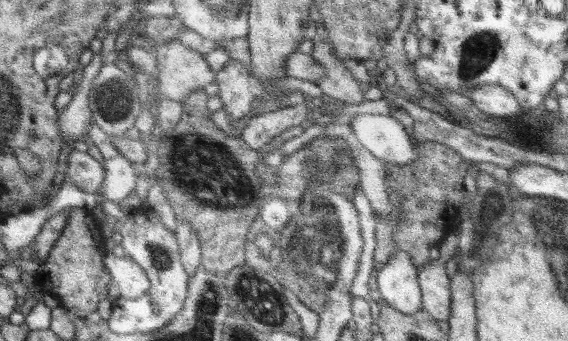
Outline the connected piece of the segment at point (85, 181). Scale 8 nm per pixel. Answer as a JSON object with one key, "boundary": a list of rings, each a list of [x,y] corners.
{"boundary":[[[73,149],[68,155],[67,178],[86,193],[98,193],[103,182],[103,166],[86,152]]]}

